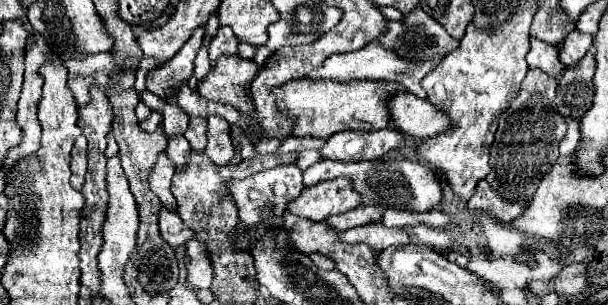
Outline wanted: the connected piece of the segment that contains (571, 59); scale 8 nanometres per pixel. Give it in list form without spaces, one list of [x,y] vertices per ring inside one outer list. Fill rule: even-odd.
[[[574,29],[562,43],[562,51],[560,51],[560,61],[566,67],[576,65],[592,47],[592,35],[588,33],[580,33],[578,29]]]

